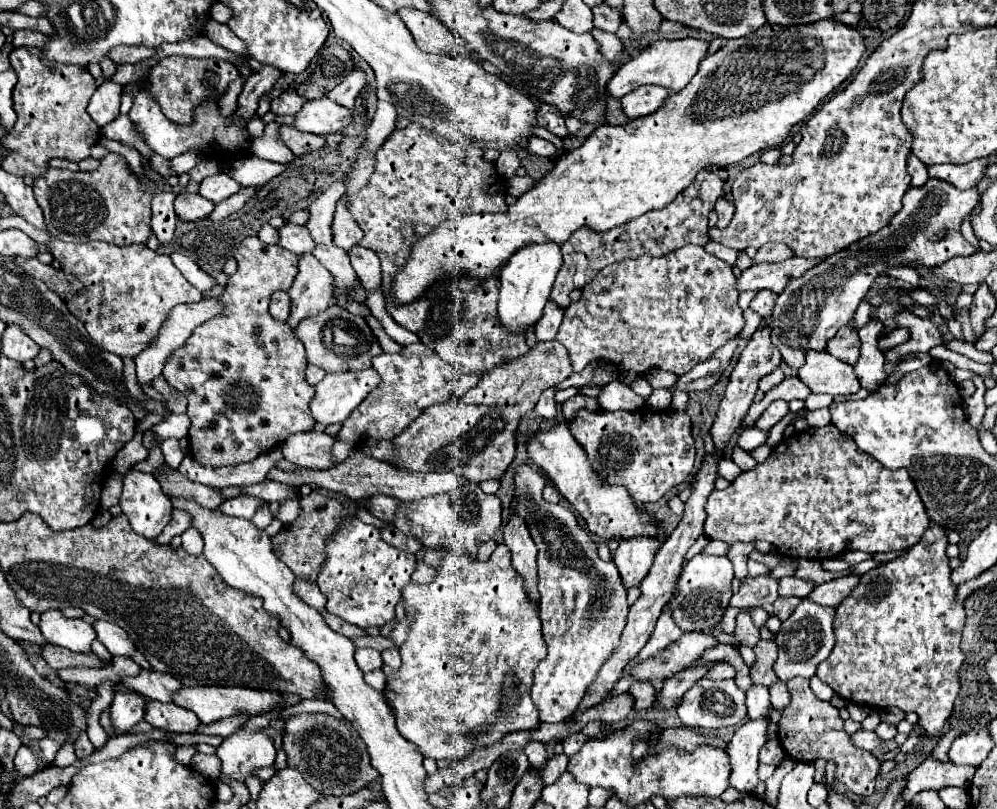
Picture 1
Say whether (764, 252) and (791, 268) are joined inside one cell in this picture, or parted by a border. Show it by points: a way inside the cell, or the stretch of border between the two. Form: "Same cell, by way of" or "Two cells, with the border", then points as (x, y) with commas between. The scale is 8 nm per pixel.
Two cells, with the border (753, 265), (761, 265), (764, 263), (771, 262), (782, 262), (787, 258), (791, 258), (792, 255)

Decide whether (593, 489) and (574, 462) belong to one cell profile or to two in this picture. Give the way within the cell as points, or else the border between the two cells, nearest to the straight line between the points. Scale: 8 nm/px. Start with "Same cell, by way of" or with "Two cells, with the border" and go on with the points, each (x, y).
Same cell, by way of (582, 474)

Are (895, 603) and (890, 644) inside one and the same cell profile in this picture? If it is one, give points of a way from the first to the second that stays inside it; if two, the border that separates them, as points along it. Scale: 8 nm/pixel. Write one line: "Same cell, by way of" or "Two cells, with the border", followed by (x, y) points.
Same cell, by way of (888, 623)

